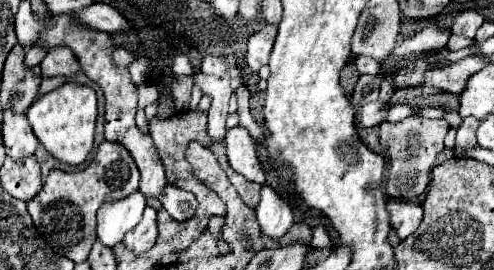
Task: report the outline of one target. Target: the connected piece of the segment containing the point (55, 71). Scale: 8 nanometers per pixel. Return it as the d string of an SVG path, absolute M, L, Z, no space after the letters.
M55 46L55 48L51 48L39 66L41 66L41 76L43 78L73 76L79 70L77 56L67 46Z

